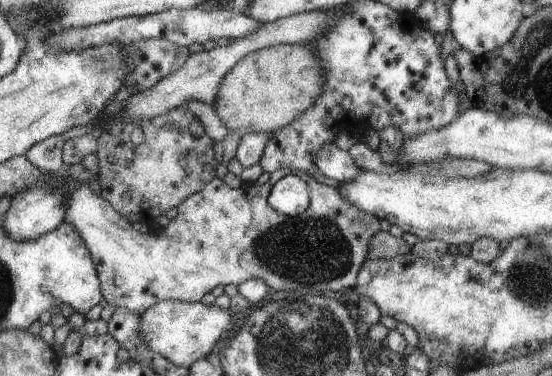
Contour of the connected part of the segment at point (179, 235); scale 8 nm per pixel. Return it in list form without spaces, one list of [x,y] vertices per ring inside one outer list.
[[[272,172],[267,182],[260,186],[241,181],[235,189],[225,185],[221,179],[213,177],[203,188],[185,197],[176,206],[175,218],[154,235],[140,234],[115,212],[101,195],[94,195],[88,183],[55,174],[54,177],[55,185],[59,185],[68,196],[63,223],[70,224],[87,247],[100,282],[102,298],[115,308],[121,307],[140,314],[162,300],[194,303],[201,300],[203,294],[210,292],[217,284],[224,287],[228,284],[237,286],[241,281],[250,278],[261,279],[274,291],[293,290],[299,296],[319,295],[327,290],[341,292],[344,288],[352,288],[353,276],[366,259],[368,240],[379,231],[379,220],[372,214],[346,203],[334,188],[318,183],[305,173],[299,173],[297,176],[308,186],[310,203],[307,208],[292,217],[279,214],[266,203],[266,197],[273,183],[280,179],[283,173],[289,172]]]

